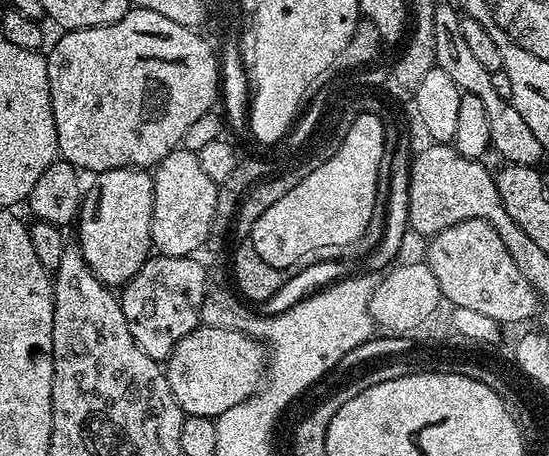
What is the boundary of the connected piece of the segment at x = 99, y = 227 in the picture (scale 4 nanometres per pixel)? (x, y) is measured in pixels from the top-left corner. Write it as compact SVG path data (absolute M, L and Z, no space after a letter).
M124 167L102 171L94 179L93 188L89 187L81 200L75 239L95 277L110 289L120 289L151 255L153 176L145 169Z

